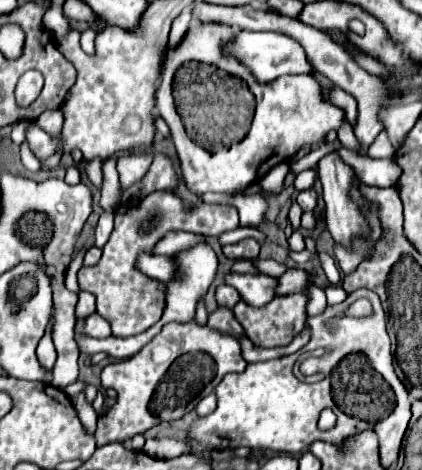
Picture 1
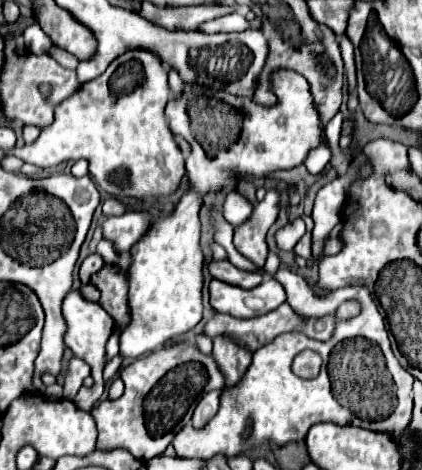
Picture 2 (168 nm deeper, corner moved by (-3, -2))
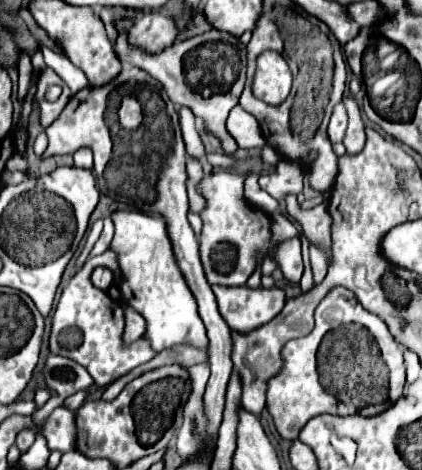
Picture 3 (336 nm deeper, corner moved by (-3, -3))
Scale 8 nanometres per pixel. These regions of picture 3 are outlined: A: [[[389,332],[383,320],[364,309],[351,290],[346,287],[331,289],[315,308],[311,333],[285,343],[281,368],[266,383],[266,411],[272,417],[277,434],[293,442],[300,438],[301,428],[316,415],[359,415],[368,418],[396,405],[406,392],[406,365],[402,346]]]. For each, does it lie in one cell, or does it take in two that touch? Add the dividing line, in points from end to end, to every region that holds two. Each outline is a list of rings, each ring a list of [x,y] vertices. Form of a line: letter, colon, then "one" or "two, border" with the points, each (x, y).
A: one

